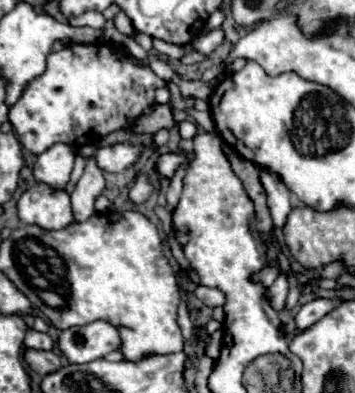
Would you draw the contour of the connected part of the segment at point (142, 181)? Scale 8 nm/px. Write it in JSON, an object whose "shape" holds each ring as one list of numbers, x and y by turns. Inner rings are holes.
{"shape":[[140,176,136,180,136,184,134,184,134,188,130,190,130,200,136,202,136,204,140,204,140,198,150,198,150,194,152,194,150,180,146,176]]}

